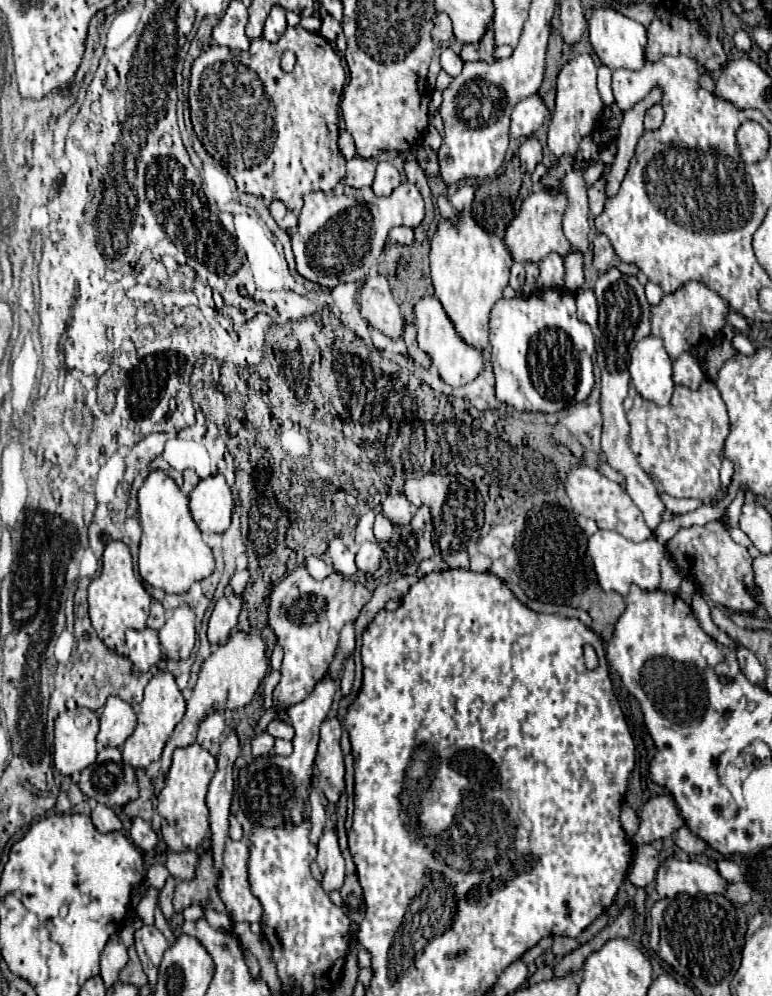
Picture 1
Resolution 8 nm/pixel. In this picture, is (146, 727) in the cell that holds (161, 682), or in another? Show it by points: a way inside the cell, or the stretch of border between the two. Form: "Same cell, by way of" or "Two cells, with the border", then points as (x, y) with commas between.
Same cell, by way of (157, 689)

